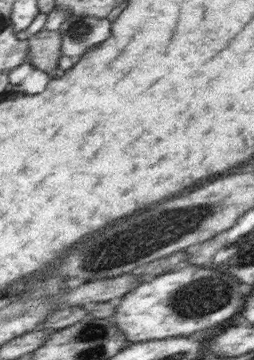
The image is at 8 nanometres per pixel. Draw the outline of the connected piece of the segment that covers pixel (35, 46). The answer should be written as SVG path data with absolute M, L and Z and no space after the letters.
M40 31L28 37L30 41L29 59L36 69L43 70L52 77L63 55L63 35L61 31Z

